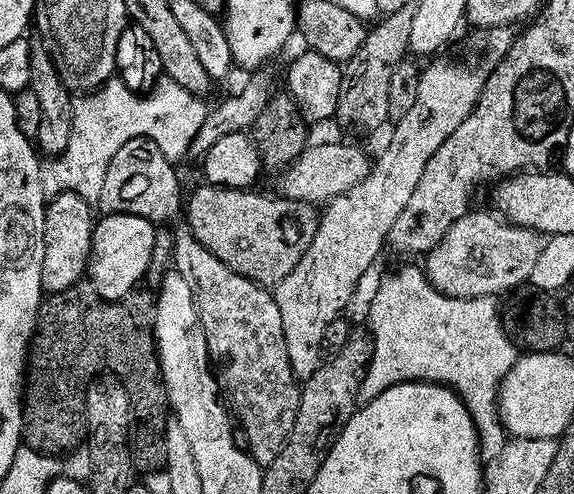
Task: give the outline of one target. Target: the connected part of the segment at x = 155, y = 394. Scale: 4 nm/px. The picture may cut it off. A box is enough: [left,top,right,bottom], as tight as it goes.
[23,281,170,475]

